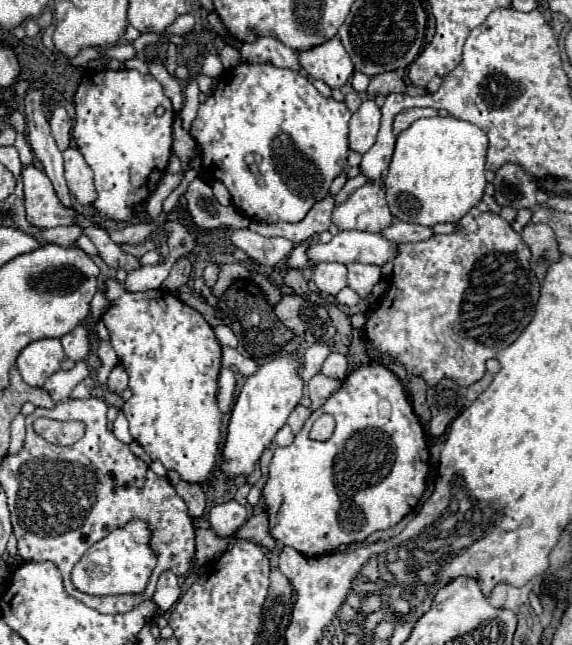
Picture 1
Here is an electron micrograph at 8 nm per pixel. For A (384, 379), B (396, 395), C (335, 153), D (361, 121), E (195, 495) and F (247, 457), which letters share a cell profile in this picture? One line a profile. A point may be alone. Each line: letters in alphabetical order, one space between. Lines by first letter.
A B
C
D
E
F

